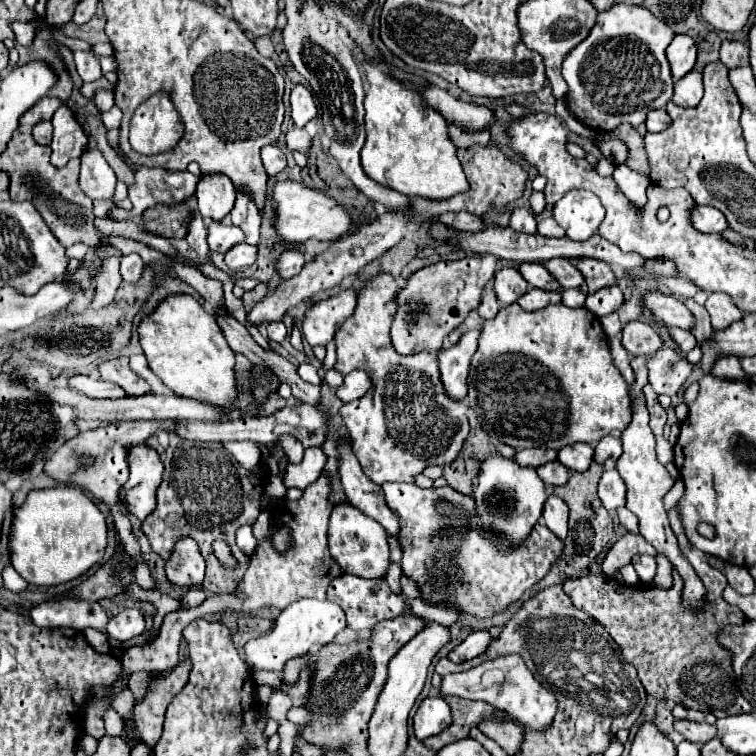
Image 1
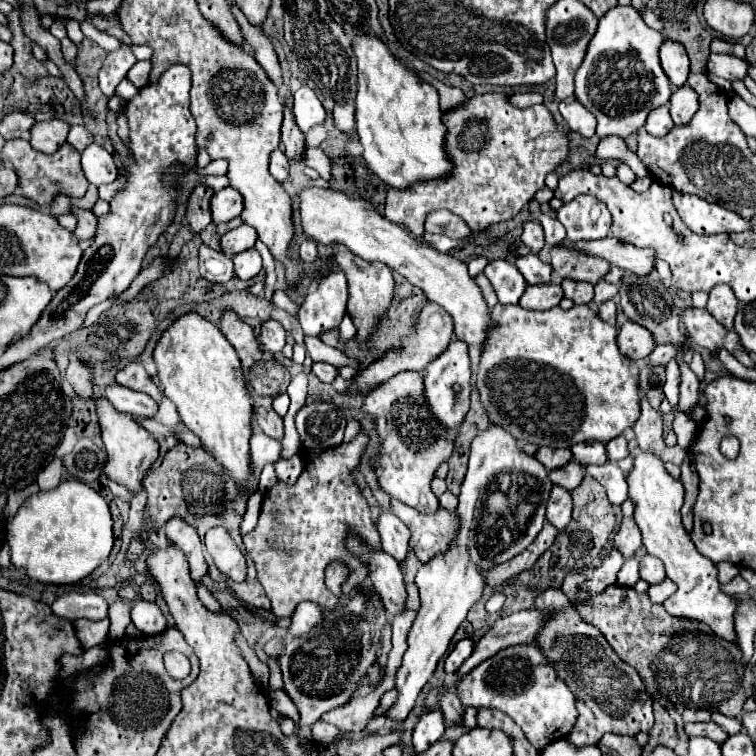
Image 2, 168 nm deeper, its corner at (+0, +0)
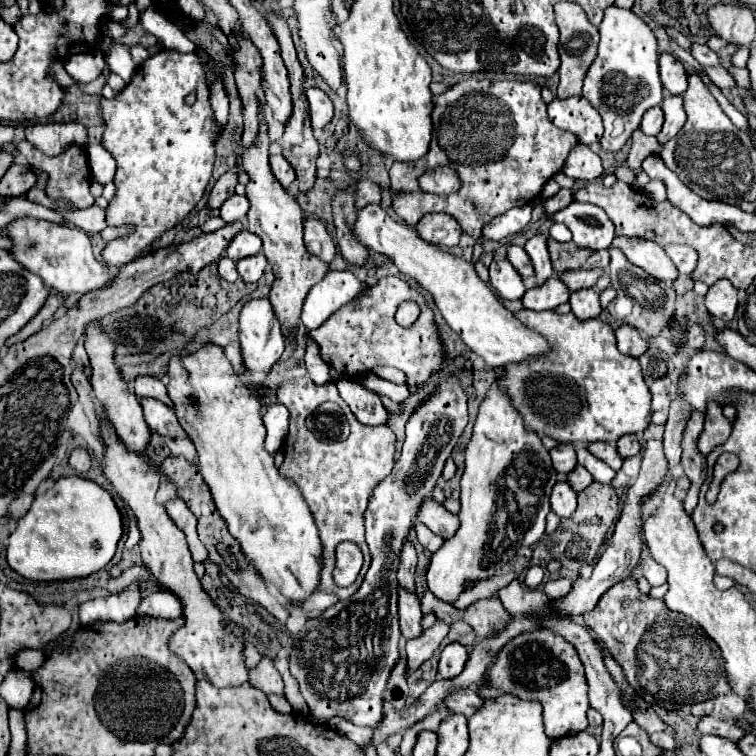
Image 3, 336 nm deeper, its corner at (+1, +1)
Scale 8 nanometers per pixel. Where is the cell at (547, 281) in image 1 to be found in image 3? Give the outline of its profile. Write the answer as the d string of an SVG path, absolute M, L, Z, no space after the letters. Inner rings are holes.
M512 244L512 246L508 248L508 260L512 262L512 266L518 270L518 274L520 274L522 278L534 276L534 266L532 266L532 262L530 262L530 258L528 258L528 254L526 254L524 248Z

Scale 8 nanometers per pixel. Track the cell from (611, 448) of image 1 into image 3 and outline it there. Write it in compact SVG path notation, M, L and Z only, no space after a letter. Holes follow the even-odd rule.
M622 436L622 438L618 440L618 452L620 452L624 458L636 456L640 450L642 450L642 444L638 442L636 436Z

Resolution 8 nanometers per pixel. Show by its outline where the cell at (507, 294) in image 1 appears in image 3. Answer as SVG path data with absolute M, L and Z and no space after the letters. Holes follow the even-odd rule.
M494 260L490 264L490 286L504 300L518 300L526 292L520 274L514 270L514 266L508 260Z

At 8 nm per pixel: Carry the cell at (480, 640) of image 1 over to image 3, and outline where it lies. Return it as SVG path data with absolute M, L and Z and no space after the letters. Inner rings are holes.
M456 642L448 644L440 654L440 676L446 680L456 678L464 670L466 660L468 660L468 654L462 644L456 644Z

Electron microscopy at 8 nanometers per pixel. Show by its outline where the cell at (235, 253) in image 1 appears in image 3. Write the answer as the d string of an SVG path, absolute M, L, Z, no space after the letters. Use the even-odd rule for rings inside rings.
M256 254L256 256L248 256L244 260L238 260L236 262L236 268L238 268L238 274L242 276L244 282L258 282L262 276L264 276L264 268L266 268L266 258L264 254Z

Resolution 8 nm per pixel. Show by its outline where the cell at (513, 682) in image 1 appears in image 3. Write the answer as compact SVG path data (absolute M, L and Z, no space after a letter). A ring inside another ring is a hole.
M536 628L512 638L498 654L492 668L488 668L490 682L480 688L482 698L494 698L502 692L512 692L520 698L538 700L544 706L544 726L548 738L564 738L586 730L588 718L588 684L584 666L574 646L560 634Z

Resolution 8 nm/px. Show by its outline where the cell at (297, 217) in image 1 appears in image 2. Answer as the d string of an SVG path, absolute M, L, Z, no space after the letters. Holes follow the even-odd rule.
M305 187L301 191L301 229L307 239L321 245L345 245L351 253L365 261L385 263L389 269L401 273L409 283L421 287L425 295L439 303L455 323L455 335L467 345L483 345L491 319L483 301L481 289L469 277L467 265L449 253L439 253L435 247L413 235L405 225L391 223L375 211L375 207L359 197L319 187Z

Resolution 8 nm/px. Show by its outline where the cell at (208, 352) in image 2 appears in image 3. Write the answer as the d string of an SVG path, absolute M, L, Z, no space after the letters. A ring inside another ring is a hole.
M206 344L192 356L172 358L168 364L168 394L174 402L176 416L198 450L198 466L204 482L210 488L216 510L228 524L228 532L238 540L246 560L260 572L266 584L272 584L292 602L308 600L320 582L322 542L312 518L312 512L294 482L278 472L274 458L264 446L266 426L262 422L262 404L242 386L238 372L232 368L220 346Z

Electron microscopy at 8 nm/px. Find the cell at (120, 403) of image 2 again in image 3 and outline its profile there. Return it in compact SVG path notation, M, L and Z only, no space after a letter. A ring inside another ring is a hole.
M144 398L142 410L144 410L144 420L150 426L150 430L158 432L160 436L168 436L168 438L186 436L178 418L176 418L176 414L174 414L174 410L168 408L166 404L162 404L160 400Z

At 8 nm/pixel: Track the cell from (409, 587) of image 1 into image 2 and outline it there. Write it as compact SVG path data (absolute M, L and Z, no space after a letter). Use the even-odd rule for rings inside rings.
M491 425L473 439L469 471L461 485L457 507L457 515L461 519L457 539L445 555L431 559L417 571L415 577L415 585L421 593L421 607L407 637L403 663L395 673L397 699L385 711L389 721L401 723L407 719L439 659L447 653L449 641L467 611L481 599L485 589L481 569L509 561L533 543L545 523L545 505L551 487L547 469L535 457L525 455L517 441L501 427Z

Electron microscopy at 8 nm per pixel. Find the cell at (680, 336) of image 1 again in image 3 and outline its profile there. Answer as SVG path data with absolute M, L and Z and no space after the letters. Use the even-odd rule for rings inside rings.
M710 404L704 420L704 432L698 440L698 448L708 456L716 446L724 444L730 438L730 430L732 422L722 414L722 410L716 404Z

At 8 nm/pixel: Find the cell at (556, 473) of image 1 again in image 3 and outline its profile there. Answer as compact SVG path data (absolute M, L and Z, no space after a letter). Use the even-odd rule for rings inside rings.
M576 466L574 472L568 474L568 482L576 492L582 492L584 488L588 488L590 482L594 482L594 478L588 474L588 470L584 466Z

